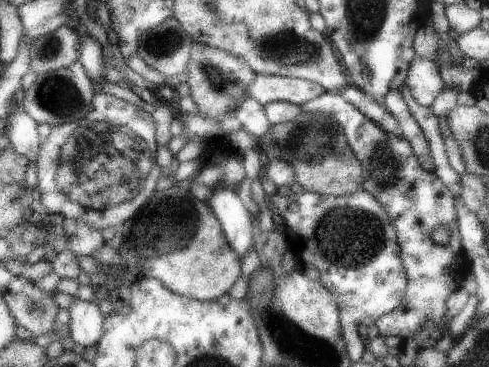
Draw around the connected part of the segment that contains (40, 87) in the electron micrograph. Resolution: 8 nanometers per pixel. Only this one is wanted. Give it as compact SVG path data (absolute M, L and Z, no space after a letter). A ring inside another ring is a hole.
M77 60L69 68L59 68L55 72L36 74L28 80L25 87L23 109L40 125L47 123L51 127L70 121L83 119L92 108L92 99L96 94L95 85L87 75L85 68Z

